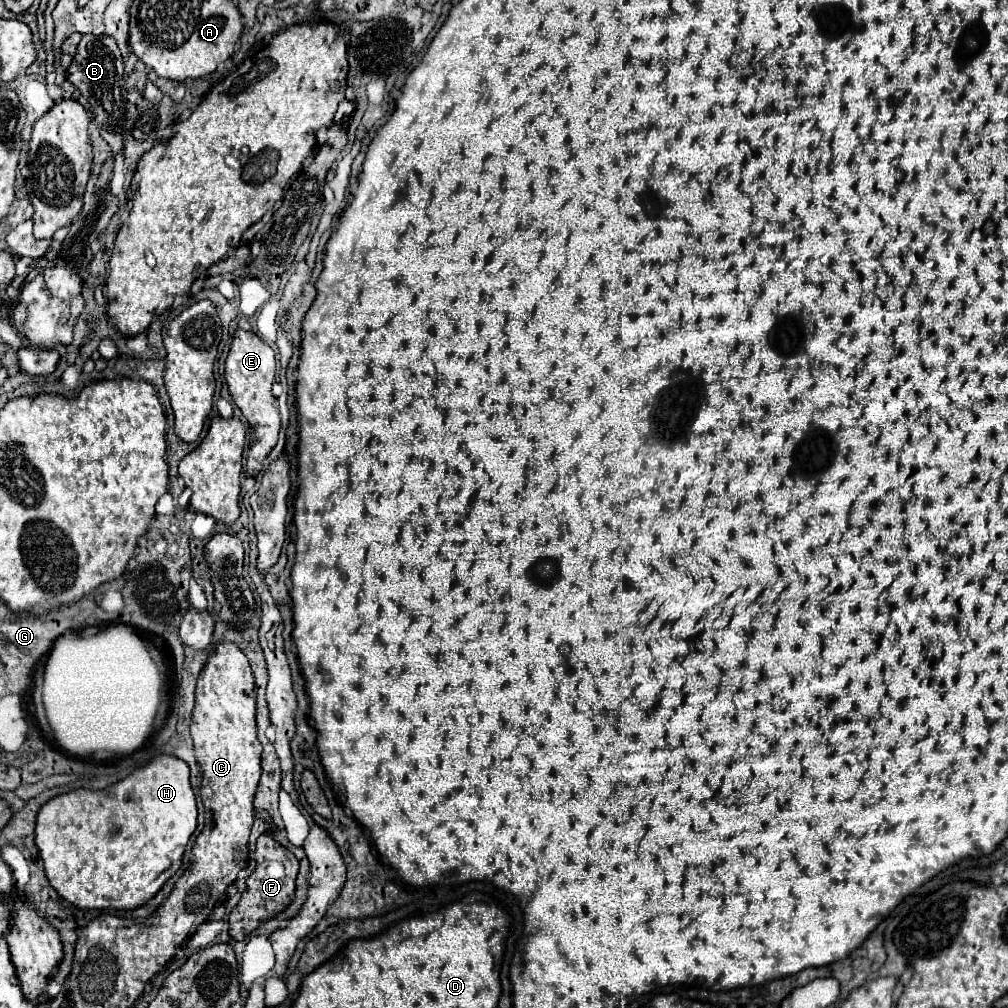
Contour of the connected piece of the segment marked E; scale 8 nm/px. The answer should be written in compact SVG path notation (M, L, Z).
M237 329L233 335L231 351L225 361L225 381L229 387L229 393L235 401L235 405L245 415L249 427L251 427L251 439L249 439L249 453L247 453L247 475L257 477L263 469L265 457L271 453L271 449L277 445L277 435L281 427L279 409L275 405L275 397L271 395L271 385L275 381L275 353L273 349L263 343L253 331Z

